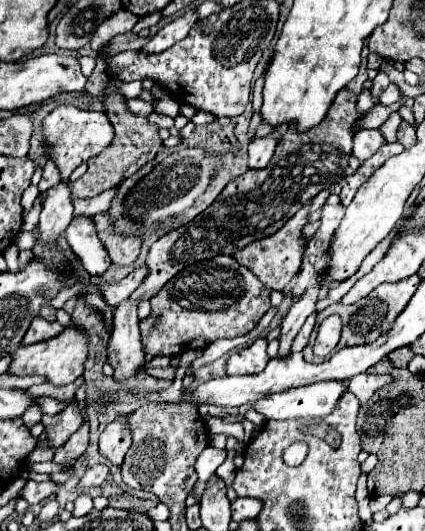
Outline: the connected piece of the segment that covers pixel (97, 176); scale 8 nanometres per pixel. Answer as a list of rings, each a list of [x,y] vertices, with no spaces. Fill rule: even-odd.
[[[108,71],[110,79],[106,85],[106,93],[100,97],[102,105],[104,105],[104,113],[108,115],[112,127],[114,127],[114,139],[112,141],[120,141],[120,153],[114,147],[106,147],[100,155],[88,159],[88,171],[78,179],[78,181],[70,181],[70,195],[72,199],[90,199],[96,197],[98,193],[116,187],[118,181],[124,181],[126,177],[134,175],[140,167],[144,167],[148,161],[152,161],[158,153],[158,149],[162,147],[162,139],[158,135],[158,127],[148,123],[148,119],[144,117],[136,117],[134,113],[128,111],[126,107],[126,97],[118,91],[118,75],[112,75]]]

